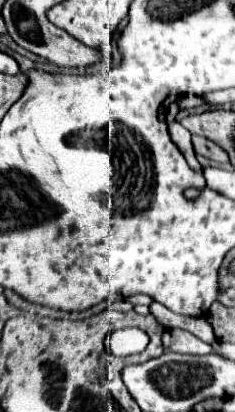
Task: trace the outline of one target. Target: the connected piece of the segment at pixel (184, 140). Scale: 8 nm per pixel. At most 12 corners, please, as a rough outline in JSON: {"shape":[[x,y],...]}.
{"shape":[[169,123],[173,143],[183,151],[189,167],[201,173],[191,145],[191,133],[181,123]]}

